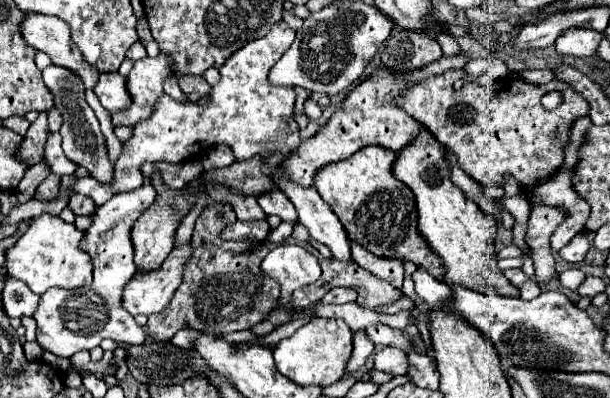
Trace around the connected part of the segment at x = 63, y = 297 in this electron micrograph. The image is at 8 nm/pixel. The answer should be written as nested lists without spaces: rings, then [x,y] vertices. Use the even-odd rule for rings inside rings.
[[[143,184],[137,190],[115,194],[93,212],[91,224],[83,232],[83,240],[79,244],[79,250],[87,252],[93,262],[93,282],[89,284],[89,288],[77,290],[51,288],[41,296],[39,306],[33,312],[33,320],[37,322],[37,344],[43,350],[61,358],[71,358],[79,350],[93,350],[101,344],[103,338],[111,338],[119,344],[145,342],[145,330],[133,320],[129,312],[125,312],[121,296],[123,288],[137,270],[133,262],[131,228],[153,200],[155,190],[149,184]]]

